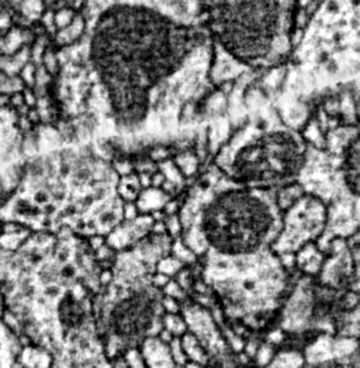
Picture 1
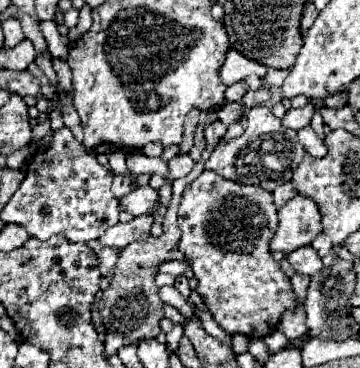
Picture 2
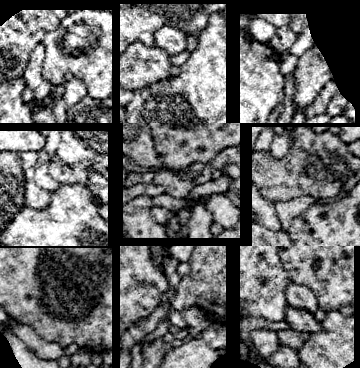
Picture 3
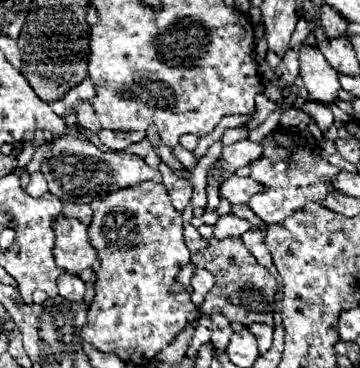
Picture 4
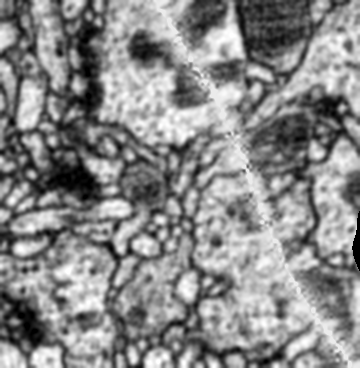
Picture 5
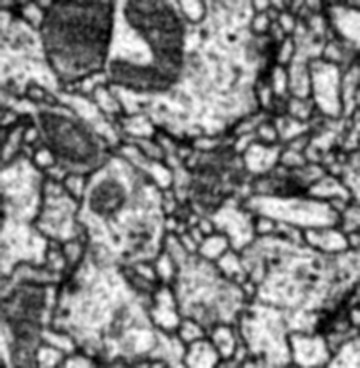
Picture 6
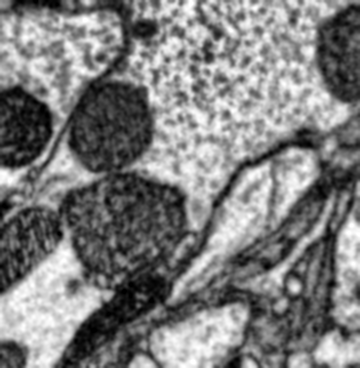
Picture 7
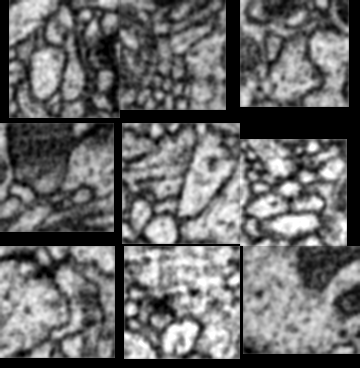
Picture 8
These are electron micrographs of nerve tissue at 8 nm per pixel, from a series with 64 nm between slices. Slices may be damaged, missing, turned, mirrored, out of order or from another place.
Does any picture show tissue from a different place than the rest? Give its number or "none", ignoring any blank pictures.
7

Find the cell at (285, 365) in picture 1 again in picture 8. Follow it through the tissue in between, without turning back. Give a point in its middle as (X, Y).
(73, 347)

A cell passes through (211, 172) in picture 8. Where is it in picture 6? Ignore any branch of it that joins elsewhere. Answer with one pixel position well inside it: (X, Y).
(162, 312)

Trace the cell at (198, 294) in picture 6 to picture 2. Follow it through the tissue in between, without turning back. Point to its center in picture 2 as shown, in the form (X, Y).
(131, 308)

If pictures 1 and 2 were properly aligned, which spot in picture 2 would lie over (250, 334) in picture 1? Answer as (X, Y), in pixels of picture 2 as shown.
(244, 336)

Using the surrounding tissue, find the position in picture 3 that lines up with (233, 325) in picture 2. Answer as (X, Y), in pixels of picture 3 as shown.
(270, 82)

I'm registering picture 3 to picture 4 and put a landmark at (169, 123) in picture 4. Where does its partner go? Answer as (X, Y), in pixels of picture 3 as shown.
(130, 211)

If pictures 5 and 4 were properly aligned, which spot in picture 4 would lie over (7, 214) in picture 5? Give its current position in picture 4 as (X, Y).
(356, 170)

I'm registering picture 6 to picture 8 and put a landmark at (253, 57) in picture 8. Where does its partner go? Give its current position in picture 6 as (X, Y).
(95, 196)

